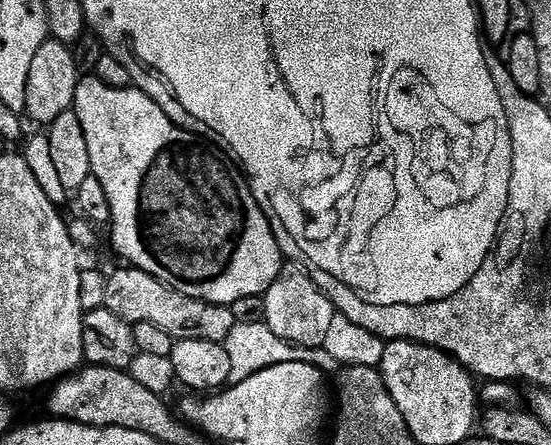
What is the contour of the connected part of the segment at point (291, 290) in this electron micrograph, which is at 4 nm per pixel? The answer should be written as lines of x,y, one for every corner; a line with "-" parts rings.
295,262
288,263
273,282
273,286
269,286
263,300
263,320
278,338
312,350
319,350
323,343
323,347
328,343
335,328
335,306
327,293
311,279
311,273
306,268

